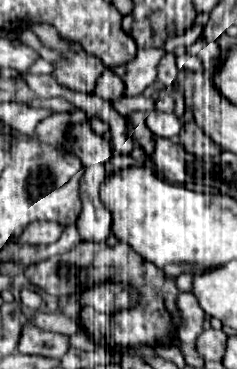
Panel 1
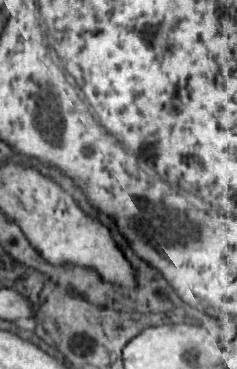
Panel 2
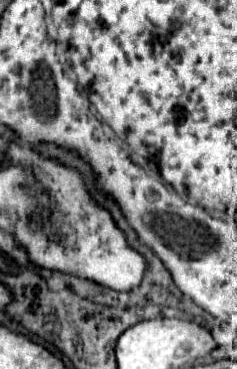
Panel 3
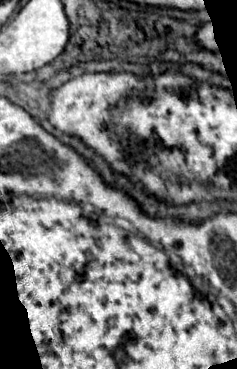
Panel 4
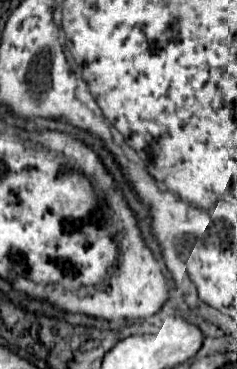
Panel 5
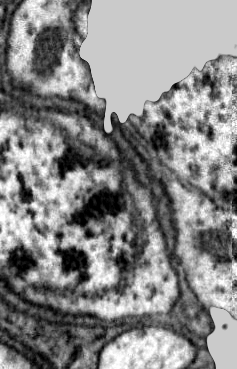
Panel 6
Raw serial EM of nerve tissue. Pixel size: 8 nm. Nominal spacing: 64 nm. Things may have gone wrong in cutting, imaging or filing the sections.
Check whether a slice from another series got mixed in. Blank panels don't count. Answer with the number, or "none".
1

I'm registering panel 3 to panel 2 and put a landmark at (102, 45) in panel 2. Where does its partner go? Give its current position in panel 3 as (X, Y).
(107, 54)

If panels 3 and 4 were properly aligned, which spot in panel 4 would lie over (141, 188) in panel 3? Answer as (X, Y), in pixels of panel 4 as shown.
(96, 189)

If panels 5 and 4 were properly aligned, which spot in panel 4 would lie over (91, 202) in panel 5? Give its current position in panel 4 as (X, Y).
(138, 169)

